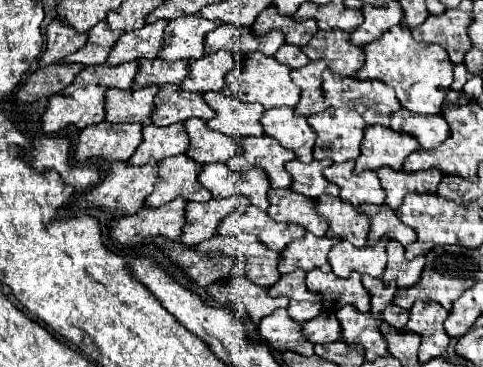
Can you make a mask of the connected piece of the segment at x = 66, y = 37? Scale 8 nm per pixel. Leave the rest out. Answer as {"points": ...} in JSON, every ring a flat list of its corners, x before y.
{"points":[[57,18,47,26,45,38,47,38,47,44,45,44,45,52,39,60,41,66,59,62,65,56,77,52,79,48,83,48,87,44,85,32,77,32,71,26,67,26,63,20,57,20]]}

